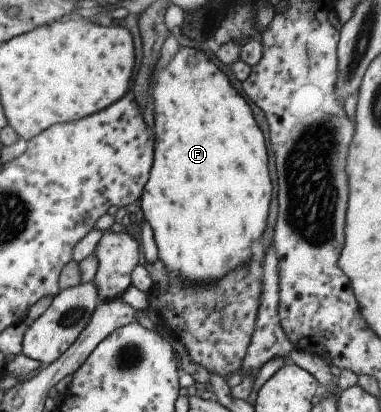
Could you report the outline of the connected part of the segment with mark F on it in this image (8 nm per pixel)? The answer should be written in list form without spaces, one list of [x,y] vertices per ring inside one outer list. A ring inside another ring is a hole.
[[[180,47],[164,67],[154,69],[152,83],[150,83],[150,97],[152,97],[152,117],[154,117],[152,131],[156,135],[156,141],[154,141],[154,159],[152,159],[146,185],[139,198],[143,219],[152,229],[154,243],[158,250],[158,260],[165,266],[170,279],[176,279],[182,285],[194,285],[194,287],[216,285],[218,281],[222,281],[222,275],[232,273],[230,269],[238,267],[240,263],[246,265],[246,261],[250,259],[250,243],[258,239],[264,231],[264,219],[266,219],[266,209],[268,209],[268,199],[270,199],[270,189],[272,189],[270,179],[268,179],[268,169],[266,169],[268,157],[264,149],[265,138],[256,125],[248,103],[236,93],[222,71],[198,49]]]

